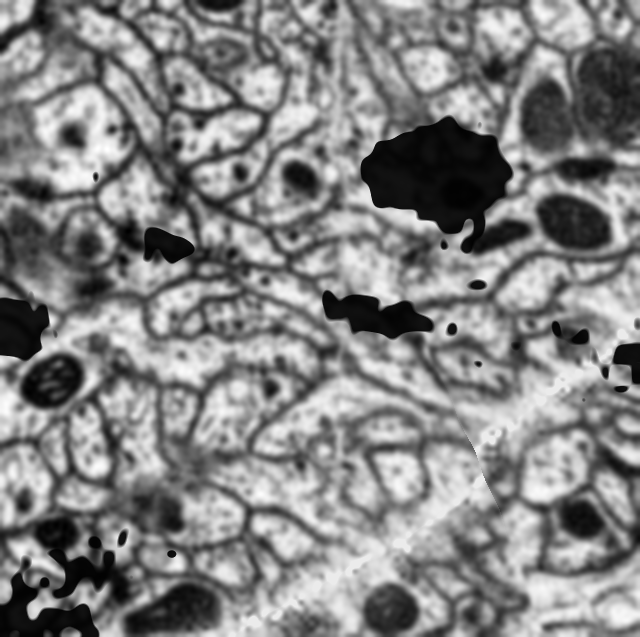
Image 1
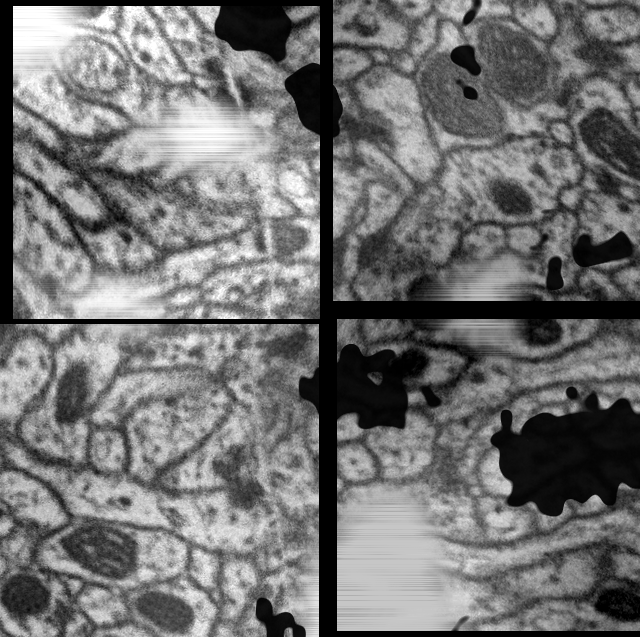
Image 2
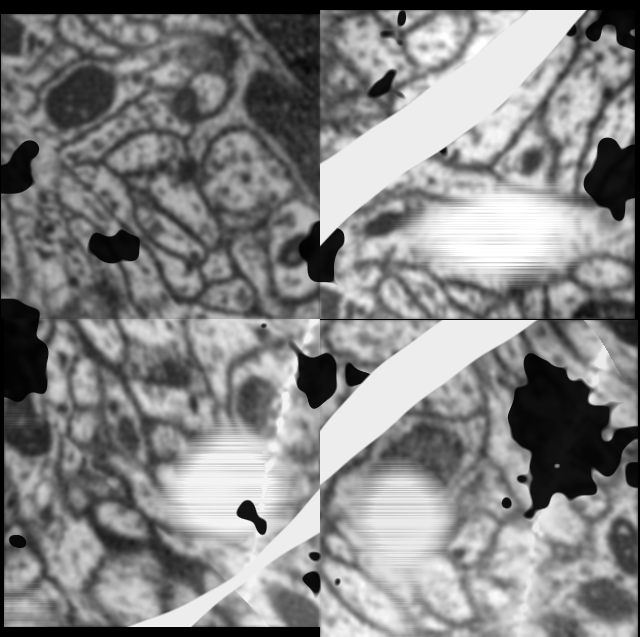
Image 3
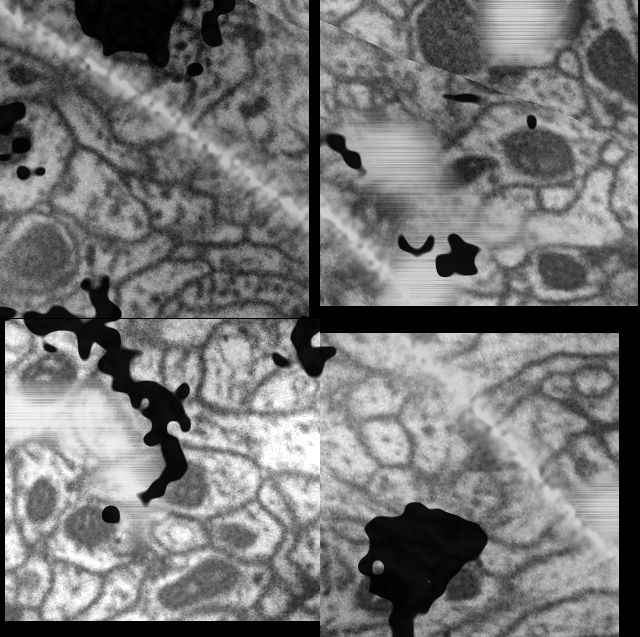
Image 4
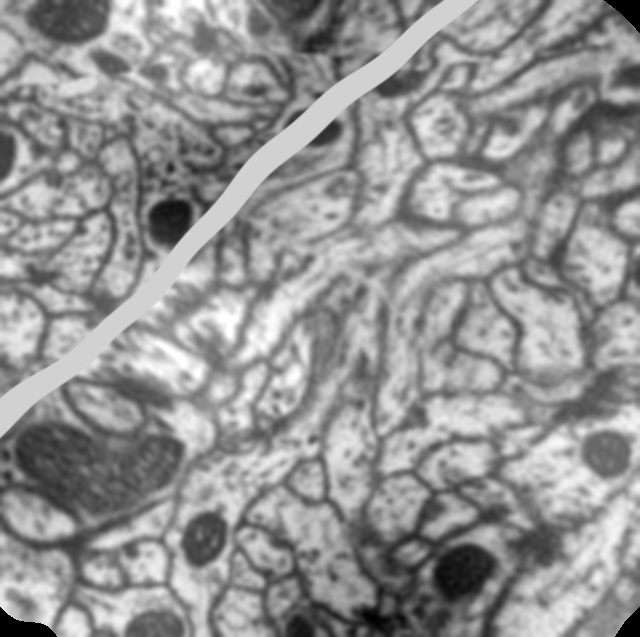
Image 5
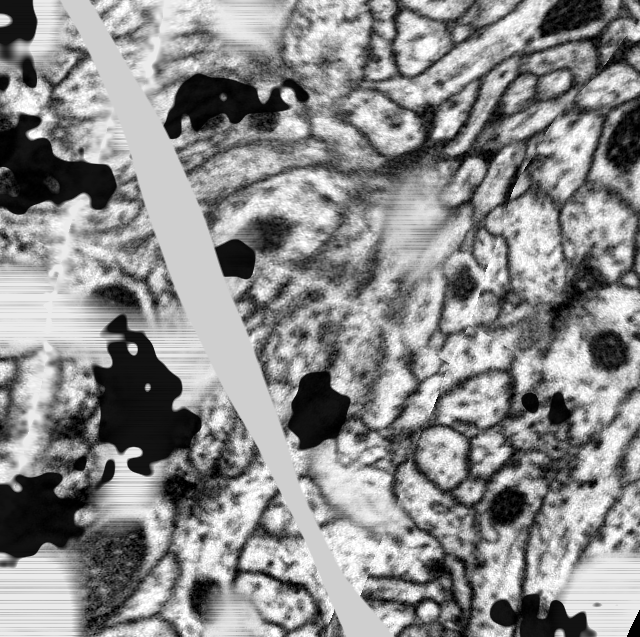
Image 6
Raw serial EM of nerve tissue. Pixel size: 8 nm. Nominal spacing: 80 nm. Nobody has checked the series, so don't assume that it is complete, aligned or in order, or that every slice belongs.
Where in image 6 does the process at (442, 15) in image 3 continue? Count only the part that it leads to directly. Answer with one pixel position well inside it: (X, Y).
(441, 453)

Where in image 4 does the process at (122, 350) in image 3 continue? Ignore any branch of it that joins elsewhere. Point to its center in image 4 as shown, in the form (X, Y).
(605, 473)

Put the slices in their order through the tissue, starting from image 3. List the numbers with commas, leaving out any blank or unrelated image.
3, 6, 5, 1, 4, 2

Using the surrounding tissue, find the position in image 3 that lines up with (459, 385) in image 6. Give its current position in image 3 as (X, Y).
(359, 62)

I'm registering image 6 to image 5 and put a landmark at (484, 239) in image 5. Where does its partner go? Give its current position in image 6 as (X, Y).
(458, 217)

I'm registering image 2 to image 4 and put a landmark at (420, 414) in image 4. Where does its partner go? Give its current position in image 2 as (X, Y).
(381, 437)

